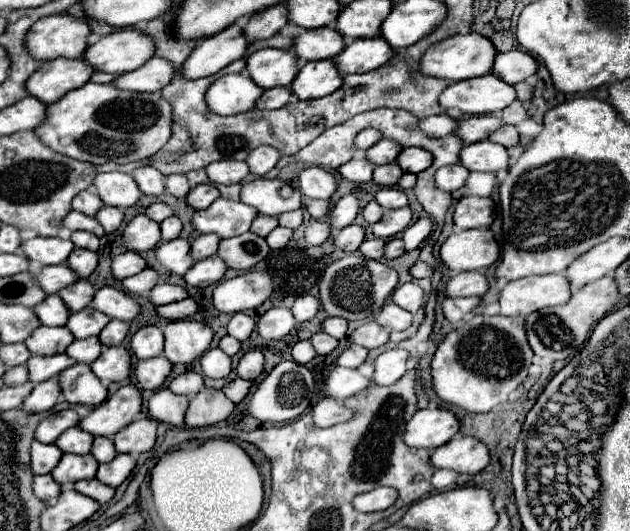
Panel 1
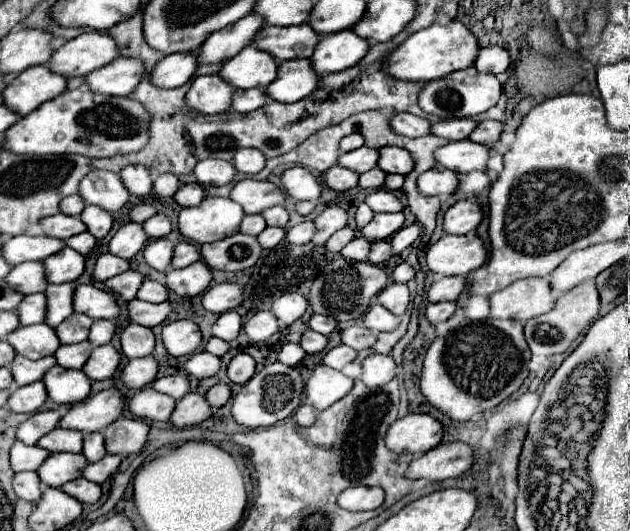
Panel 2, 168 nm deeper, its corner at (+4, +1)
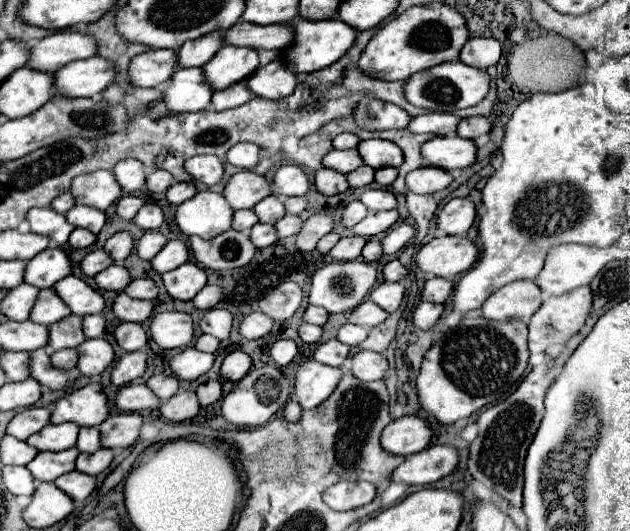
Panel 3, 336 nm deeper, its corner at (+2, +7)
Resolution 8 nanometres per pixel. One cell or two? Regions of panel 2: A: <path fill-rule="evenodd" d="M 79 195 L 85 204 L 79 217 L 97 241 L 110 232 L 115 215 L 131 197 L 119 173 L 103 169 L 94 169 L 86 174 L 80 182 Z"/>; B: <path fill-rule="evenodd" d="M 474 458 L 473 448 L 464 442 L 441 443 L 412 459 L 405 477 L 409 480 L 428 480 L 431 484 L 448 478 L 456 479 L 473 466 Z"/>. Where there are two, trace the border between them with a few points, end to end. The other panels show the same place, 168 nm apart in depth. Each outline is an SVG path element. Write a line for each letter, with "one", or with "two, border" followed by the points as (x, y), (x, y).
A: two, border (85, 205), (98, 205), (114, 215)
B: one

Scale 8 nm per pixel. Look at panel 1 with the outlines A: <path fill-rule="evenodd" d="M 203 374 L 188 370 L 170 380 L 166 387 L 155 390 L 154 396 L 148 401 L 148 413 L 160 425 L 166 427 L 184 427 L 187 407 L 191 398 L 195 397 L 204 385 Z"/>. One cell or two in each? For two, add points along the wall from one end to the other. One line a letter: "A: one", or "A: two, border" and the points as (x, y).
A: two, border (167, 385), (173, 392), (184, 394), (190, 398)

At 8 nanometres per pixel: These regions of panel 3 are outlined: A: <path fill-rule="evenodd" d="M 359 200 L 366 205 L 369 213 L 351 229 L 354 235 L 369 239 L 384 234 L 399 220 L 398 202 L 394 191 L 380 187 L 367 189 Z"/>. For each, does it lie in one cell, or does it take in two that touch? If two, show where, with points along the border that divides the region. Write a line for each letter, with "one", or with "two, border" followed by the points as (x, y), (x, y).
A: two, border (396, 209), (382, 210), (369, 211)

